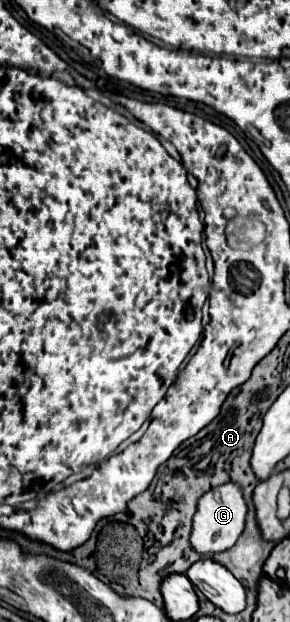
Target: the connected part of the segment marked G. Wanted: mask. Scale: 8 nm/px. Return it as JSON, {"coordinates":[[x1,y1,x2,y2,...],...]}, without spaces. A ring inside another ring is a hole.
{"coordinates":[[227,482,227,484,221,484,217,488,209,490,207,494,203,494,199,498,197,514,193,516,193,530,191,530,191,538,189,538,191,548,201,556,229,550,243,532,245,514,247,514,247,504,245,504,245,500,241,496,241,488,237,484]]}

